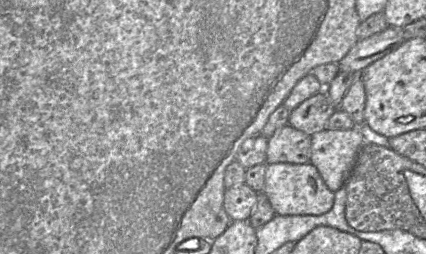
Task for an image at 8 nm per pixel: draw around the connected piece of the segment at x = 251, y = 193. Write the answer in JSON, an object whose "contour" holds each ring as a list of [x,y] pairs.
{"contour":[[[245,182],[226,188],[224,194],[224,209],[232,221],[248,221],[252,215],[258,193]]]}

